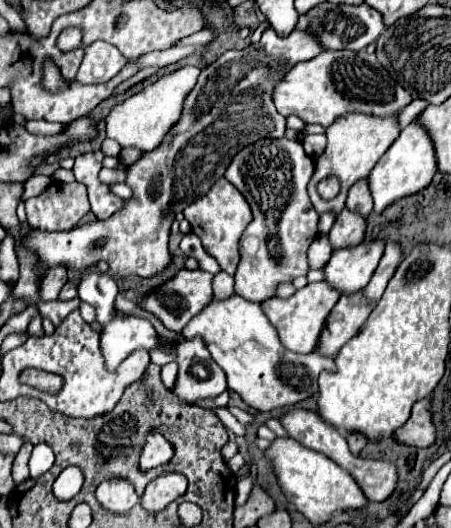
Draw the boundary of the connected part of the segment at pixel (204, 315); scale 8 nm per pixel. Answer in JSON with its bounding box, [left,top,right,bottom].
[180,295,334,411]

